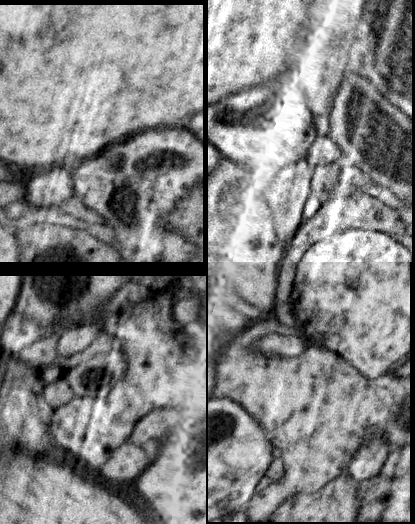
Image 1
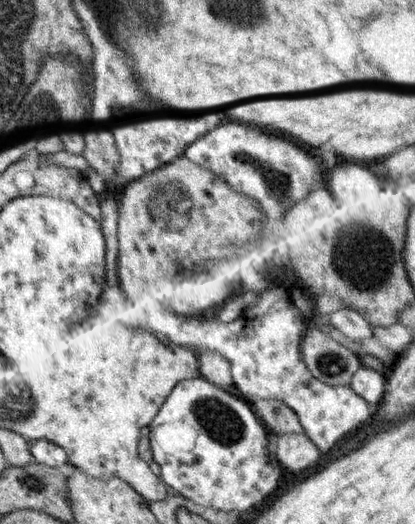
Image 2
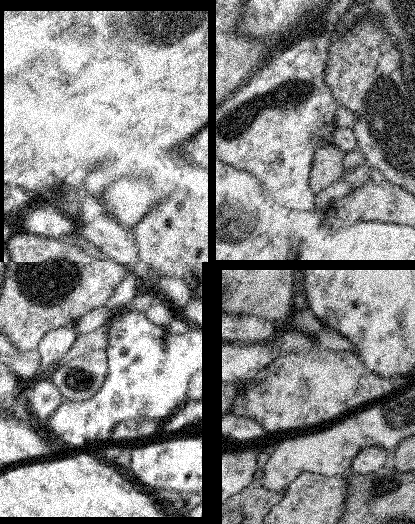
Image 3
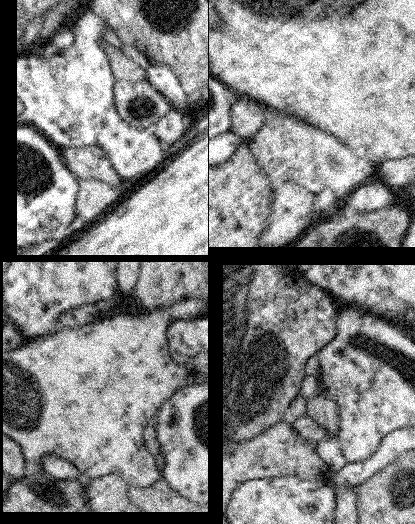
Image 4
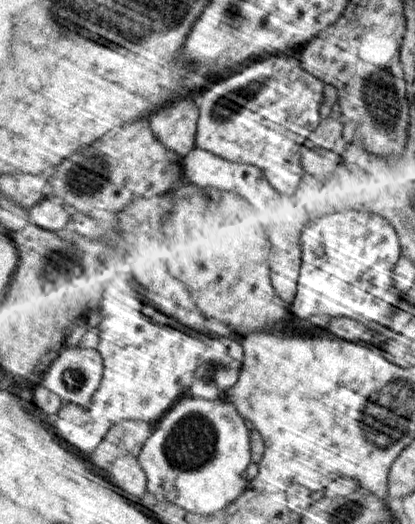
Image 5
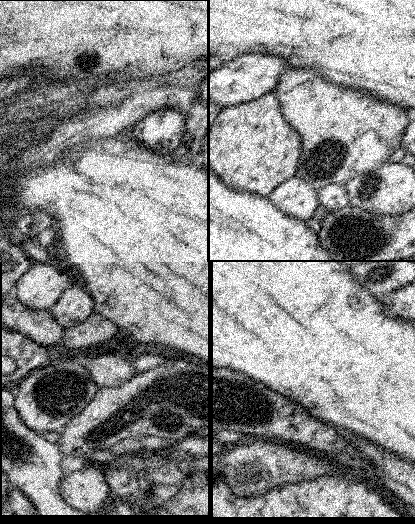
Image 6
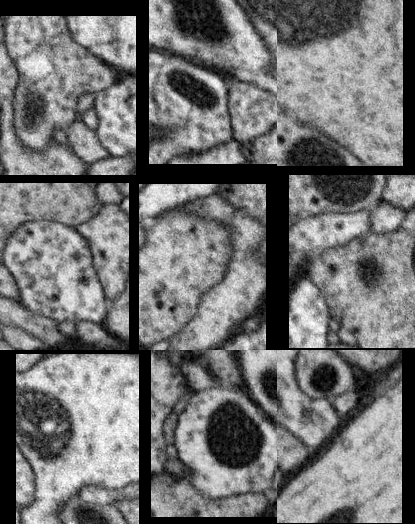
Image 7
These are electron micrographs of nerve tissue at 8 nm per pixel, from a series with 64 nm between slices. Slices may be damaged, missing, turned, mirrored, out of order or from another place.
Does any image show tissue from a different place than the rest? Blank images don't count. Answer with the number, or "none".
6

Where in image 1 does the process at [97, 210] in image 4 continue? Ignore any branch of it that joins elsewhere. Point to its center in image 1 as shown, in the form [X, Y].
[127, 462]

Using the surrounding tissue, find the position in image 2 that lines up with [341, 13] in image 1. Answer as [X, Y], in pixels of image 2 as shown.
[53, 21]

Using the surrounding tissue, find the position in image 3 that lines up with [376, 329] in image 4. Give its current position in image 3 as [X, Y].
[277, 72]

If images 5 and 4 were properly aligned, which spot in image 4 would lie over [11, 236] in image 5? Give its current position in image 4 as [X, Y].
[410, 222]

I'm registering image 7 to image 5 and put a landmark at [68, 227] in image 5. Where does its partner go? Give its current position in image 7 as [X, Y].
[364, 226]

